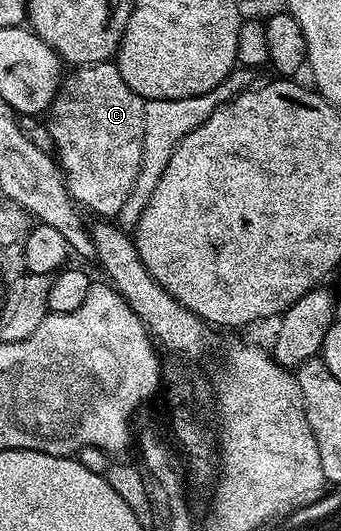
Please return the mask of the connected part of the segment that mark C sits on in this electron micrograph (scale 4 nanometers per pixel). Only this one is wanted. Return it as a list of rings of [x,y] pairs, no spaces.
[[[113,61],[97,62],[94,65],[86,65],[77,67],[69,71],[64,77],[63,82],[58,87],[57,96],[54,97],[53,103],[47,110],[44,123],[49,129],[50,135],[55,147],[55,155],[62,172],[65,174],[65,184],[68,193],[73,201],[81,208],[94,212],[98,218],[114,218],[117,217],[120,208],[124,206],[124,202],[130,195],[132,188],[135,186],[136,178],[139,176],[140,160],[143,158],[143,138],[144,138],[144,108],[145,99],[138,93],[132,92],[128,88],[128,84],[124,83],[124,78],[120,76],[117,63]]]

